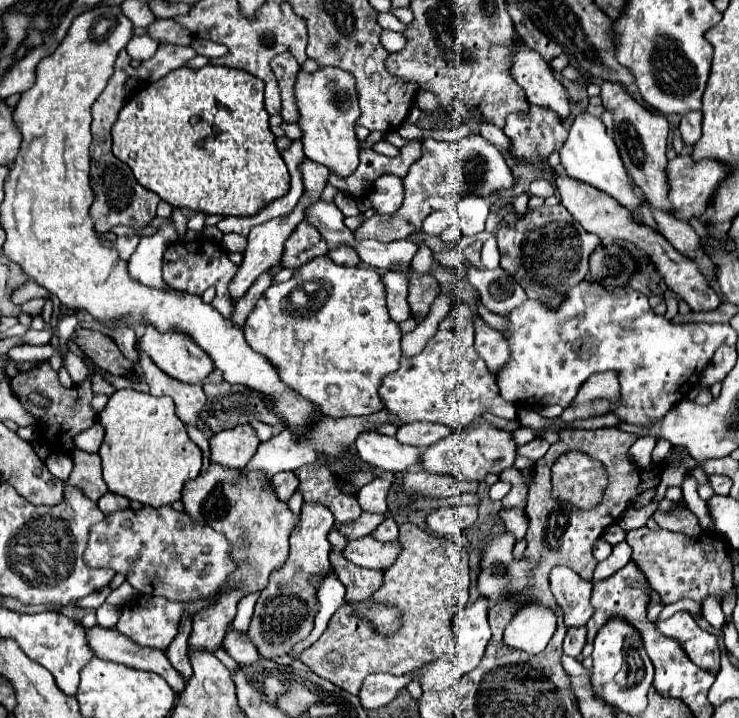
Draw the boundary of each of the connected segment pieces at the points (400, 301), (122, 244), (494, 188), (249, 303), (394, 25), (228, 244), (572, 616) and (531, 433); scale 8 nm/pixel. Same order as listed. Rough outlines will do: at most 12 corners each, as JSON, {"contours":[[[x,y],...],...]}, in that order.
{"contours":[[[402,273],[382,275],[386,307],[400,323],[410,317],[408,279]],[[138,235],[116,237],[116,249],[122,261],[134,253]],[[482,135],[422,141],[404,203],[354,239],[398,241],[446,201],[514,189]],[[270,273],[258,281],[238,299],[232,323],[244,327],[250,311],[264,289],[272,285]],[[378,13],[380,25],[406,33],[406,25],[392,13]],[[236,233],[224,235],[226,251],[246,249],[246,237]],[[558,565],[550,591],[566,627],[592,617],[592,581]],[[520,425],[512,439],[524,445],[536,437],[536,429]]]}

